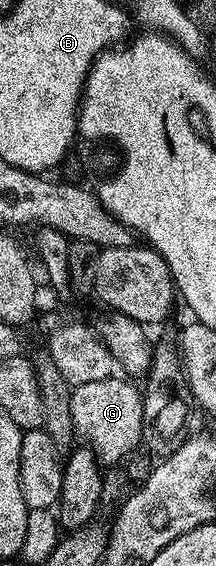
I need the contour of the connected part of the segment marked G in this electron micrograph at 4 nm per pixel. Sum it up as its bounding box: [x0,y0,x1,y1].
[69,377,144,465]

